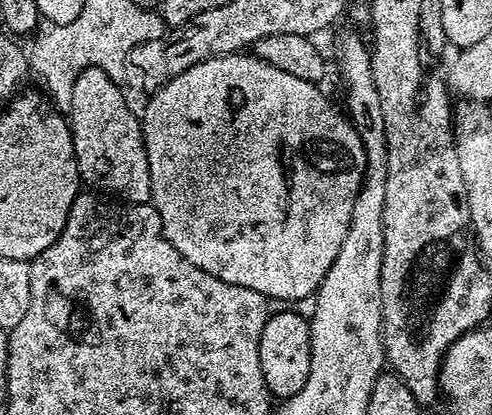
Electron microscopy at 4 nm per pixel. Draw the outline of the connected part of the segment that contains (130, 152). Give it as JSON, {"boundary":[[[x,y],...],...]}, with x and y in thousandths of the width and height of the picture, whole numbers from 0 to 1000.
{"boundary":[[[195,164],[173,166],[148,205],[146,251],[138,267],[148,328],[148,361],[157,386],[161,427],[230,467],[250,467],[262,489],[307,489],[309,424],[301,405],[297,342],[291,337],[287,287],[264,265],[250,222],[240,212],[230,181]]]}

